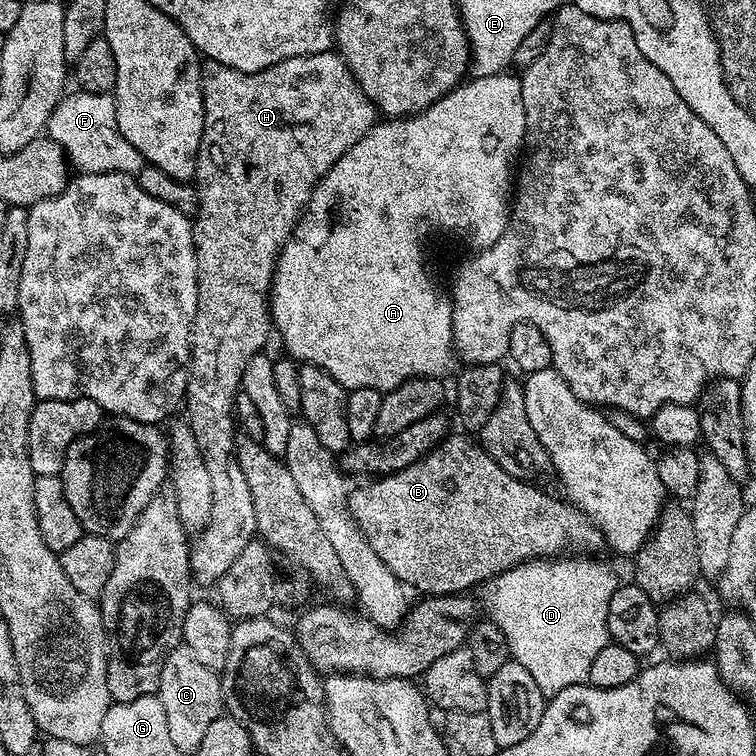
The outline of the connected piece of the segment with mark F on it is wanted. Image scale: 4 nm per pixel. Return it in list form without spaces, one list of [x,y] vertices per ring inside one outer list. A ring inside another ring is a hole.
[[[77,91],[76,96],[65,95],[60,105],[52,111],[46,129],[47,139],[54,141],[64,151],[65,157],[73,165],[80,167],[84,174],[93,172],[122,172],[138,174],[146,161],[118,130],[116,101],[111,95],[99,92]],[[76,163],[76,164],[75,164]]]

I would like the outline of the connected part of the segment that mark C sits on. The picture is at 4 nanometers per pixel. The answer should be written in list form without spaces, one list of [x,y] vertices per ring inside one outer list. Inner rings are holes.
[[[181,646],[169,654],[162,666],[158,698],[162,702],[162,710],[166,710],[166,723],[170,726],[170,738],[174,741],[174,746],[178,746],[181,754],[199,753],[206,726],[210,726],[210,722],[214,722],[225,711],[221,677],[213,669],[202,666],[202,662],[194,658],[189,648]]]

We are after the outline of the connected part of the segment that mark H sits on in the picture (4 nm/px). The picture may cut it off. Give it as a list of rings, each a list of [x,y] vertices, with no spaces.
[[[335,51],[319,52],[309,56],[295,56],[289,60],[283,60],[263,68],[261,72],[243,72],[228,68],[225,64],[213,64],[211,62],[203,65],[204,73],[204,133],[200,143],[200,153],[196,155],[196,174],[194,187],[200,197],[200,210],[194,217],[194,231],[192,240],[196,243],[196,261],[198,262],[198,310],[196,311],[196,322],[192,330],[190,341],[190,365],[192,369],[186,372],[186,408],[188,413],[186,419],[192,425],[194,434],[198,438],[198,446],[204,455],[204,464],[212,471],[216,484],[216,501],[210,522],[205,526],[204,531],[195,537],[191,545],[192,554],[192,579],[197,585],[212,584],[219,585],[220,579],[234,566],[234,558],[246,550],[246,546],[257,535],[256,519],[254,518],[254,502],[250,498],[250,486],[246,486],[246,478],[236,461],[236,438],[238,435],[238,424],[234,419],[234,405],[236,394],[241,391],[244,371],[250,362],[250,358],[261,355],[265,351],[264,343],[268,335],[273,335],[274,325],[272,323],[272,309],[270,307],[270,293],[272,291],[272,276],[276,273],[276,262],[280,249],[292,239],[296,225],[300,223],[304,215],[312,191],[315,190],[320,179],[327,174],[340,158],[365,136],[372,127],[378,123],[378,109],[368,95],[361,90],[354,74],[348,69],[347,62],[343,56]]]

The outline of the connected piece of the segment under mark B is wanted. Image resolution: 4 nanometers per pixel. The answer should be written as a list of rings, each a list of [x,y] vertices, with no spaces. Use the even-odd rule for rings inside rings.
[[[449,435],[418,462],[397,472],[381,475],[373,484],[353,487],[348,510],[366,534],[374,554],[390,566],[392,573],[417,593],[429,596],[455,596],[481,585],[507,568],[517,568],[537,558],[560,558],[565,554],[596,554],[606,541],[600,527],[584,511],[567,499],[559,500],[532,484],[515,478],[475,439]]]

